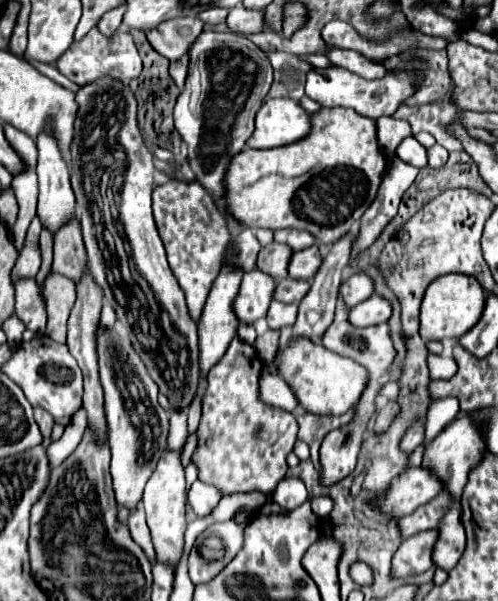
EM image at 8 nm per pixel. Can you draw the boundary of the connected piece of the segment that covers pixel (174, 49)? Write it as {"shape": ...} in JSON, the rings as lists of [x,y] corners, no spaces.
{"shape":[[[189,17],[189,19],[171,19],[169,23],[161,23],[161,27],[155,27],[145,35],[149,43],[157,49],[157,53],[167,57],[169,61],[175,61],[181,55],[189,53],[193,41],[197,39],[197,35],[201,35],[201,31],[203,31],[201,19]]]}

